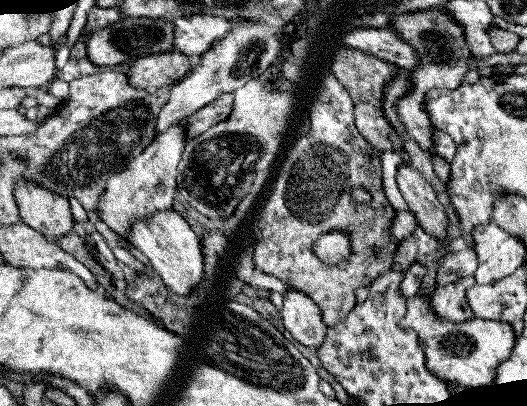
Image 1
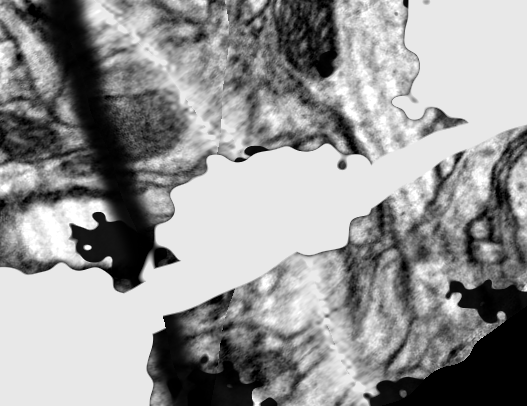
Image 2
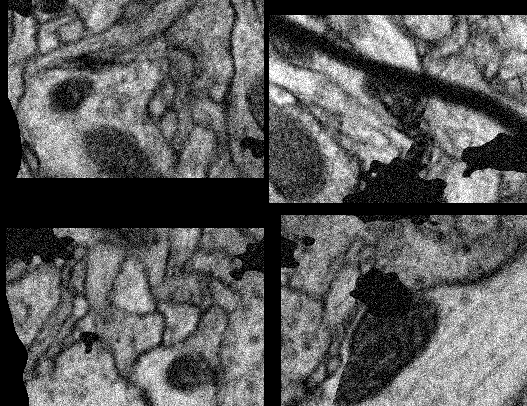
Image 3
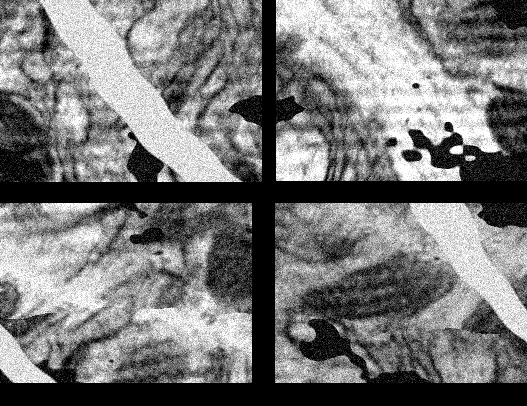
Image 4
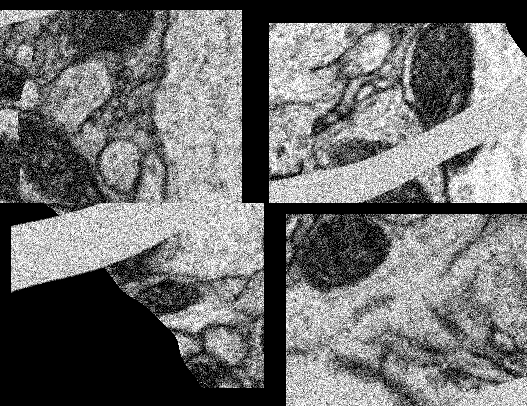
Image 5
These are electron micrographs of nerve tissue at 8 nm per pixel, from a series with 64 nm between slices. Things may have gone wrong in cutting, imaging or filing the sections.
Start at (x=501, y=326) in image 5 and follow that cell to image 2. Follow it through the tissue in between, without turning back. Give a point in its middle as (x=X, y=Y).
(x=129, y=120)

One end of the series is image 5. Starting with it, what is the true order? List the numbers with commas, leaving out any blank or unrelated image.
5, 4, 1, 3, 2

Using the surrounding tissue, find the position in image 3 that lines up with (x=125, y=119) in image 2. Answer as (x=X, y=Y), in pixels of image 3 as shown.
(x=283, y=159)

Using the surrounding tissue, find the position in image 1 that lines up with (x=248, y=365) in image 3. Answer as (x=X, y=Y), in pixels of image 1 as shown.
(x=391, y=355)

